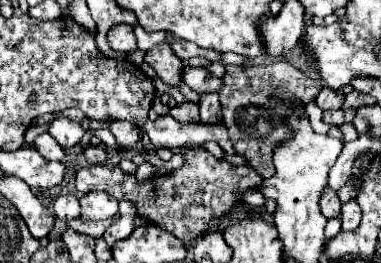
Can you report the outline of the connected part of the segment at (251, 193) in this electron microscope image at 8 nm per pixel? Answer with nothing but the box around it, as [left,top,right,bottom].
[239,189,265,207]

